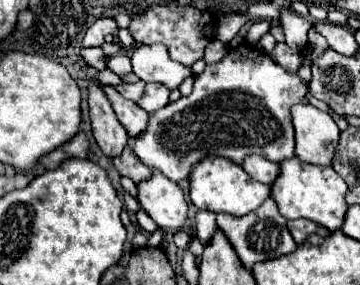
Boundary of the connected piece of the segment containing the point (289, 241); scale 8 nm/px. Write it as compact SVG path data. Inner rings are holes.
M271 197L265 199L265 203L263 203L263 207L259 207L259 211L251 211L251 215L243 215L243 219L235 219L233 215L217 215L217 227L227 235L233 249L237 251L241 263L245 265L245 269L251 269L259 261L275 259L275 257L293 253L297 249L293 237L289 235L287 221L277 211L277 203Z

